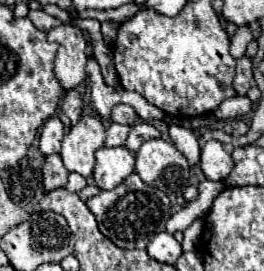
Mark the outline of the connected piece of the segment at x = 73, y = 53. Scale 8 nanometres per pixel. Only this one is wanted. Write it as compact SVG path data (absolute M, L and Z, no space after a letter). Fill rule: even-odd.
M57 26L47 34L47 40L55 40L59 44L57 58L55 58L55 76L65 90L75 88L77 84L85 82L85 38L77 26Z

